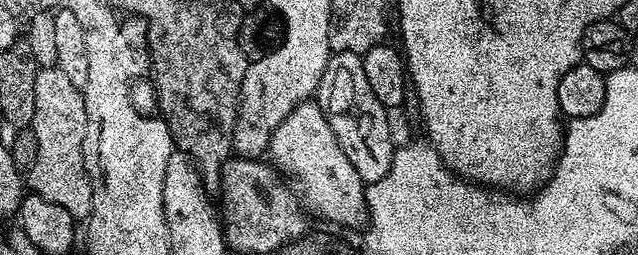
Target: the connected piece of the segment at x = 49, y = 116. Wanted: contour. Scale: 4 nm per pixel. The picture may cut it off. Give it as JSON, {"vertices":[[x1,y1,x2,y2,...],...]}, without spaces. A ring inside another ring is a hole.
{"vertices":[[57,66,39,68,36,74,36,112,30,123,34,132,34,161,30,173,24,176,33,195,48,198,56,206,64,206,75,221,87,219,92,210,92,182,84,170,84,130,86,111,81,88,72,86,72,81]]}

